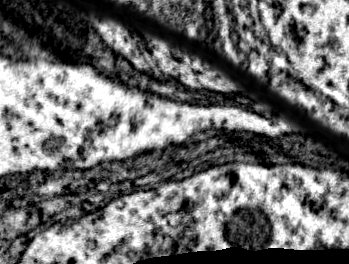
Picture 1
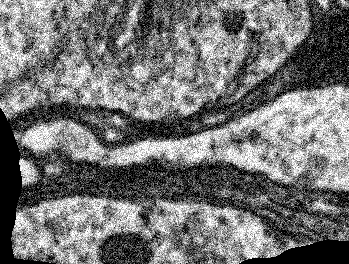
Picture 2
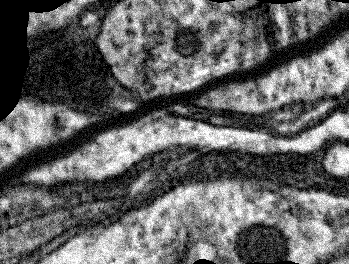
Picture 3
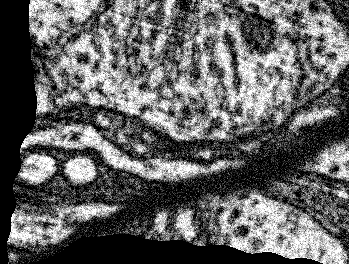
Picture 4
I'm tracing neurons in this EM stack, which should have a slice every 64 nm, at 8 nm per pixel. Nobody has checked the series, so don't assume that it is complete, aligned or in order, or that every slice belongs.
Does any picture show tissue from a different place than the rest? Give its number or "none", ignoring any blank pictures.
none

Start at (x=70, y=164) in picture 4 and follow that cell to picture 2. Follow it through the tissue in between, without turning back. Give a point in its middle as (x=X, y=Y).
(x=54, y=167)

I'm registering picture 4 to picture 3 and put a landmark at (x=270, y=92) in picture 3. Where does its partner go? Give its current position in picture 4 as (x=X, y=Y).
(x=158, y=115)

